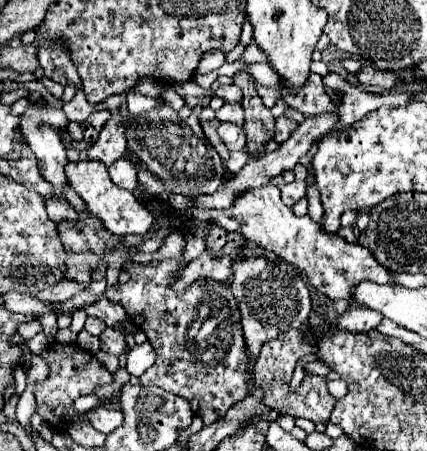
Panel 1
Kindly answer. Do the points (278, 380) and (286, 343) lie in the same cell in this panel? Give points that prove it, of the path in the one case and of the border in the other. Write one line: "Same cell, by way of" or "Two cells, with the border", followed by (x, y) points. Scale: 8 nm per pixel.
Same cell, by way of (280, 362)

